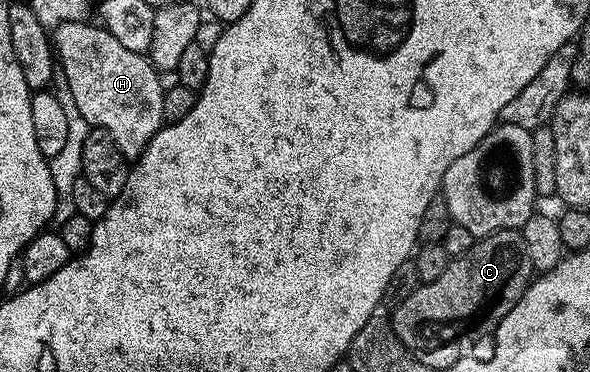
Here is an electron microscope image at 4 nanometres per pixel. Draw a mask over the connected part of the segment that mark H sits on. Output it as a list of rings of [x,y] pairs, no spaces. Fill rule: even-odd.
[[[86,21],[69,22],[58,31],[57,56],[61,61],[61,76],[67,80],[66,89],[73,92],[73,100],[88,127],[109,132],[128,160],[138,160],[165,125],[165,82],[159,79],[162,78],[160,71],[151,65],[150,57],[129,52],[129,48],[102,25],[87,25]]]

